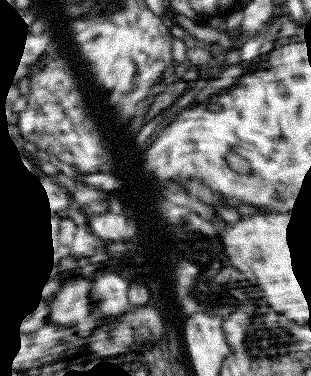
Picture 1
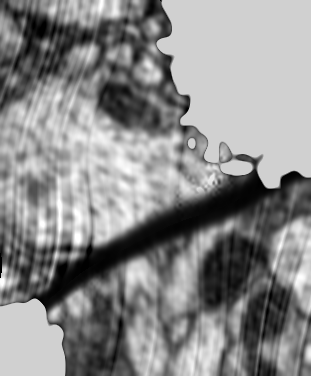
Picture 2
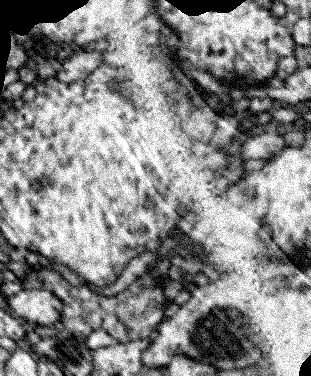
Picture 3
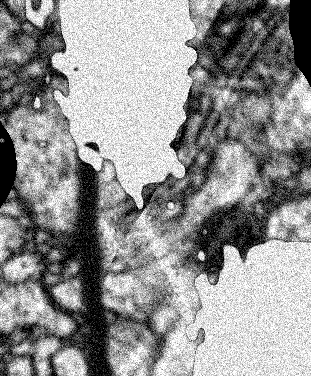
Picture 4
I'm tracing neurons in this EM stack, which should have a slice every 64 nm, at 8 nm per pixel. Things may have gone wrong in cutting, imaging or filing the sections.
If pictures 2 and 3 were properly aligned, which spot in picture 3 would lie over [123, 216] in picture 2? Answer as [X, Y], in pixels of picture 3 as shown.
[93, 221]

